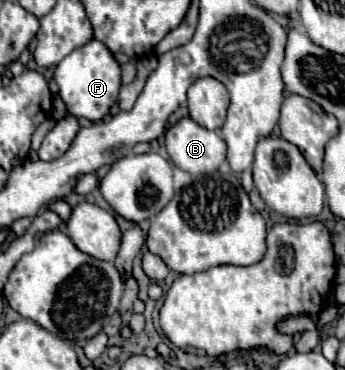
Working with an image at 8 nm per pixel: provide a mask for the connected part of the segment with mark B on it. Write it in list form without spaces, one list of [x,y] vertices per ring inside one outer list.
[[[188,116],[168,126],[164,138],[170,160],[184,172],[216,172],[226,160],[226,142],[220,134],[198,126]]]

